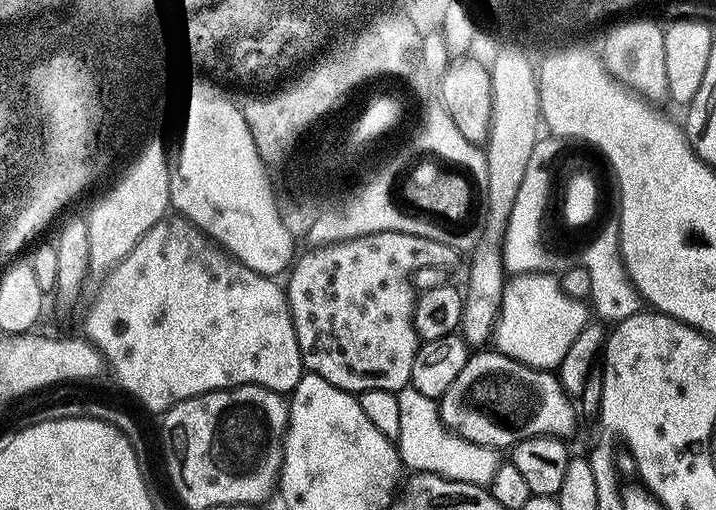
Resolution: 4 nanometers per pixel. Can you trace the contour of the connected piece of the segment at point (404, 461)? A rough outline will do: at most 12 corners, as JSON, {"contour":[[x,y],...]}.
{"contour":[[396,393],[400,463],[491,485],[502,456],[442,422],[437,401]]}

